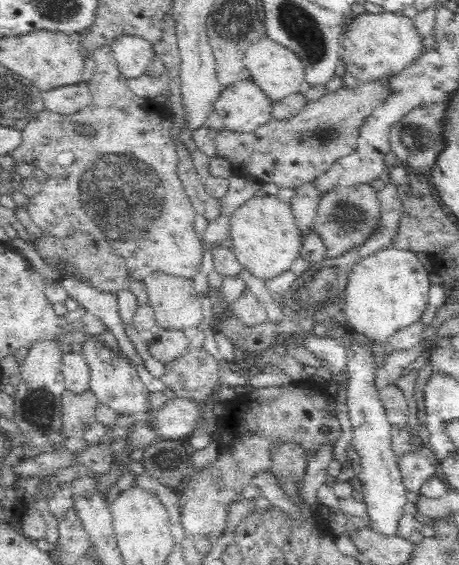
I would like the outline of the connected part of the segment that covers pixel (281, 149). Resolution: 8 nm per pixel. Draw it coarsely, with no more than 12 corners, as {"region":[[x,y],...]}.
{"region":[[360,81],[255,132],[222,128],[235,175],[296,190],[354,153],[393,93]]}

